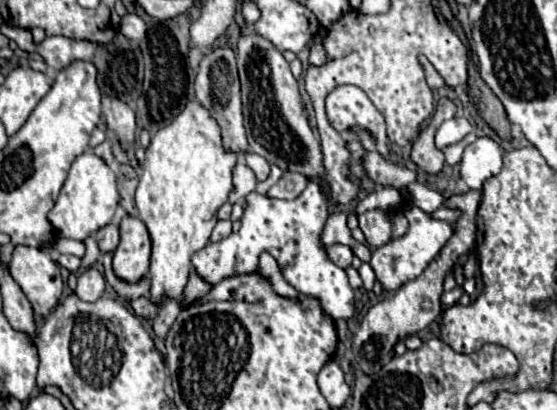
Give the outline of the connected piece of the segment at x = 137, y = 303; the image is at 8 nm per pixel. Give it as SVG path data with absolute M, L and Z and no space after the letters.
M137 298L137 300L131 300L129 302L131 304L131 308L133 308L133 312L137 314L137 316L141 316L141 318L153 318L155 314L157 314L157 306L153 306L147 298Z

